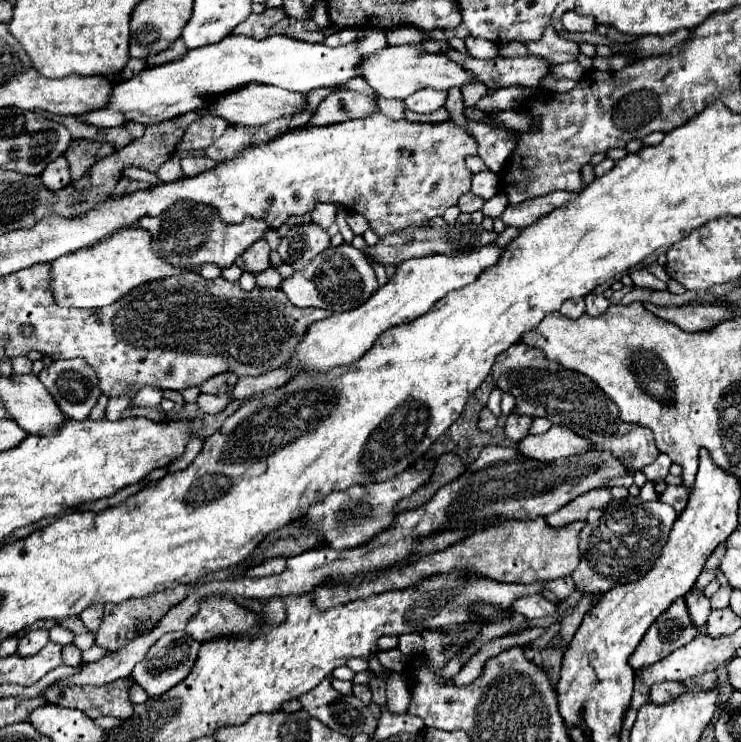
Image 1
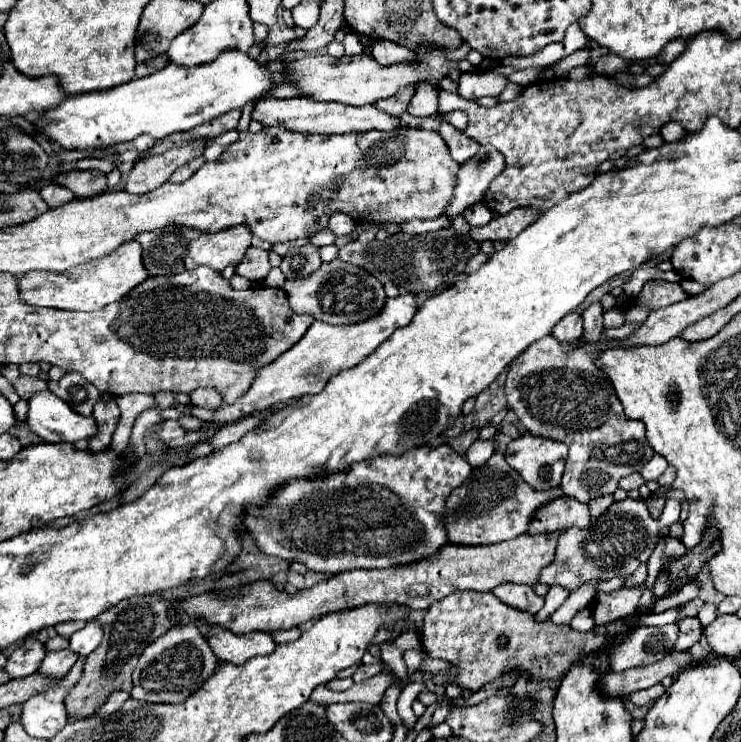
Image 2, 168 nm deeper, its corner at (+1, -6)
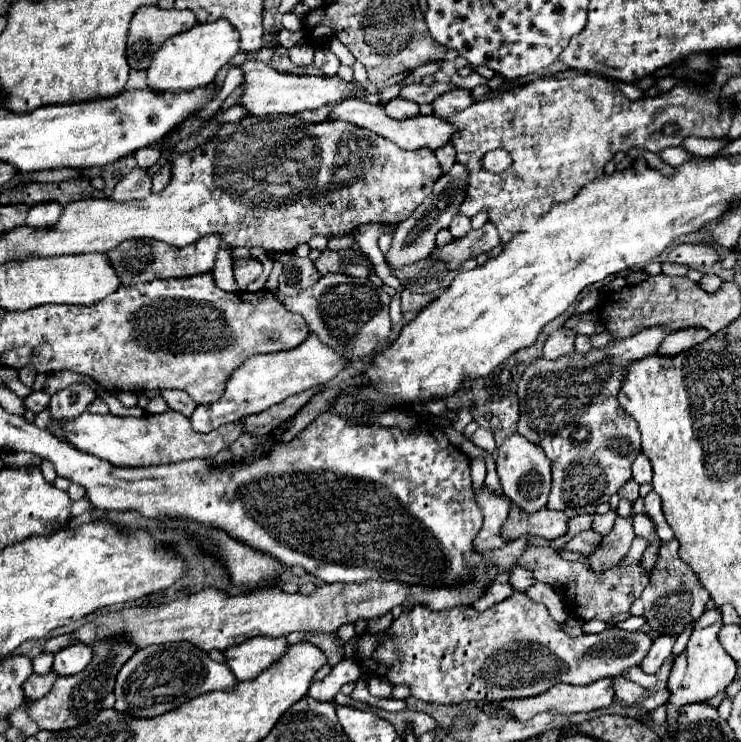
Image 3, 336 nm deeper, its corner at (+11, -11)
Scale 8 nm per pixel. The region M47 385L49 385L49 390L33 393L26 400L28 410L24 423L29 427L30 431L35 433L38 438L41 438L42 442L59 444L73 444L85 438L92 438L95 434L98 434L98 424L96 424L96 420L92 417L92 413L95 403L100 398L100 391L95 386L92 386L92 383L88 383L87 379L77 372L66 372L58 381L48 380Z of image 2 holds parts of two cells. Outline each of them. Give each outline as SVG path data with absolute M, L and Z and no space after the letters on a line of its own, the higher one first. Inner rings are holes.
M66 372L58 381L47 381L48 389L73 408L75 413L82 416L92 416L95 403L100 398L98 391L92 383L88 383L77 372Z
M51 390L33 393L29 399L25 424L42 442L76 443L98 434L92 416L82 416Z

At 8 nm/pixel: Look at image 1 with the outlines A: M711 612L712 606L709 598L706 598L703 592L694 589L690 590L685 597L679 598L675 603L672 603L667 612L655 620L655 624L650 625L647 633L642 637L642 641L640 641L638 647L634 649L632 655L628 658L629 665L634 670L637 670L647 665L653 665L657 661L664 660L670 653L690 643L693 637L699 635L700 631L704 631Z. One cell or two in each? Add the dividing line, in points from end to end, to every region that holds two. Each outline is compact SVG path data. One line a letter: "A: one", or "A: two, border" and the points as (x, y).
A: two, border (683, 597), (689, 619), (699, 631)

